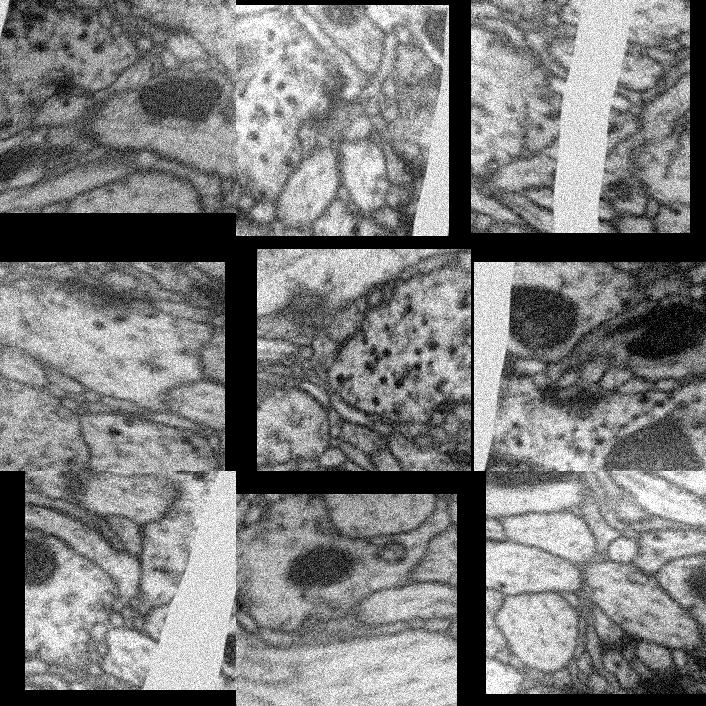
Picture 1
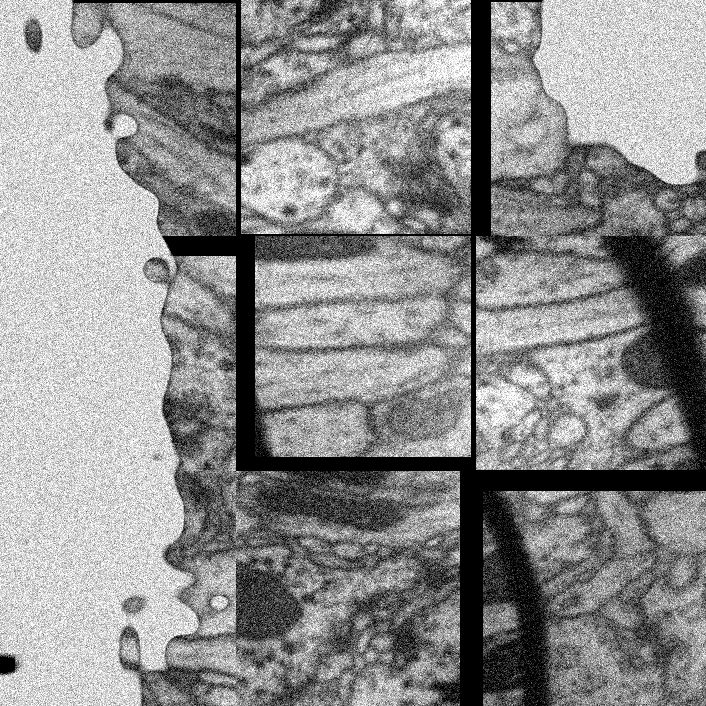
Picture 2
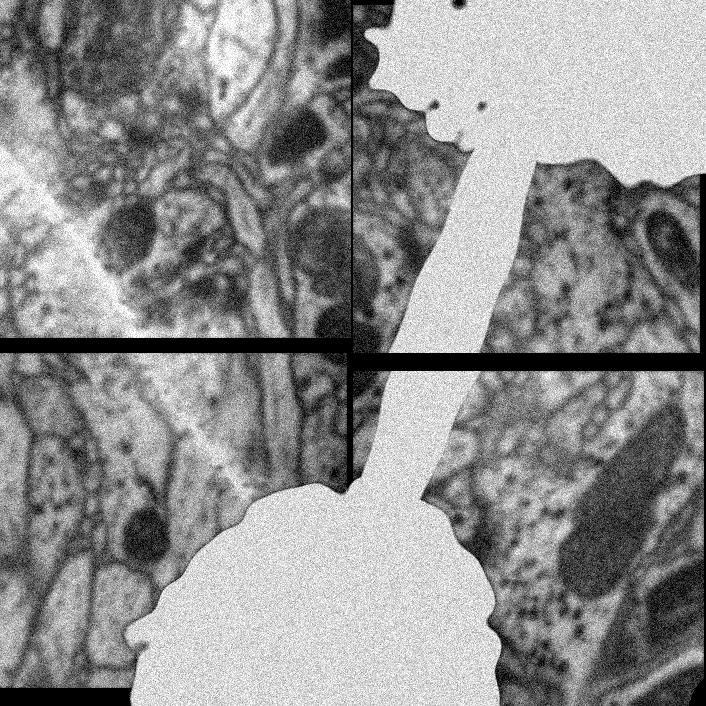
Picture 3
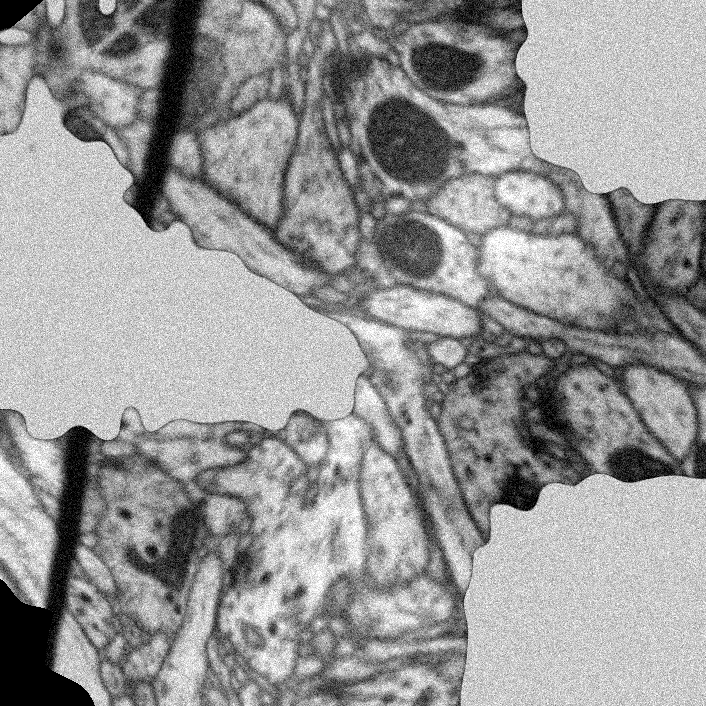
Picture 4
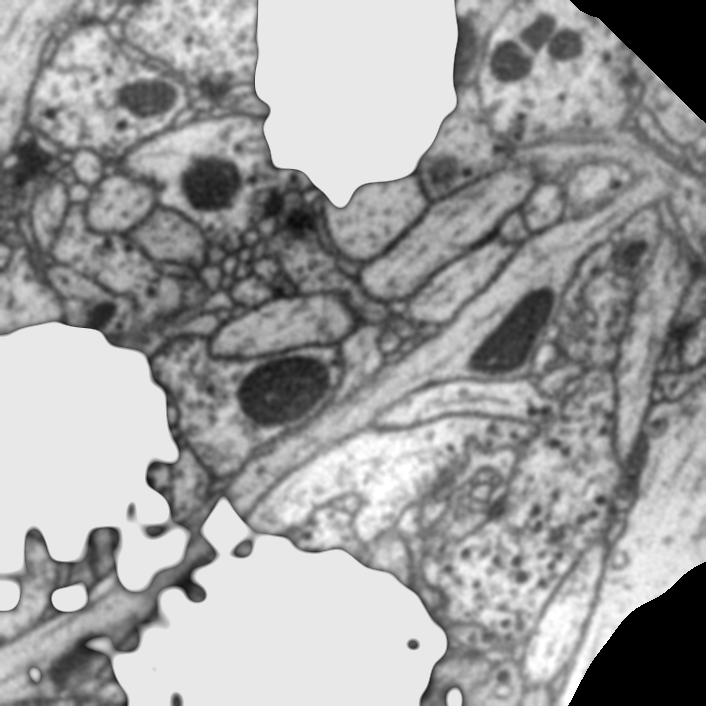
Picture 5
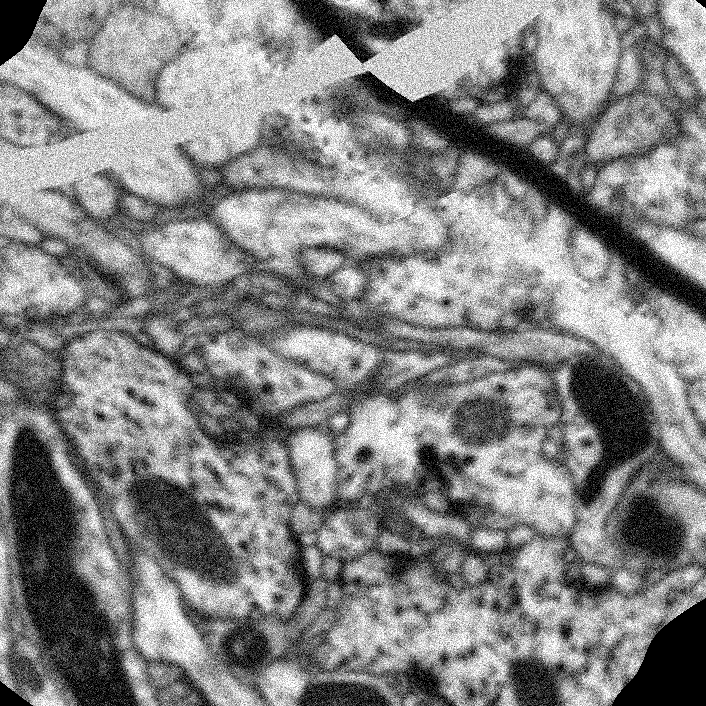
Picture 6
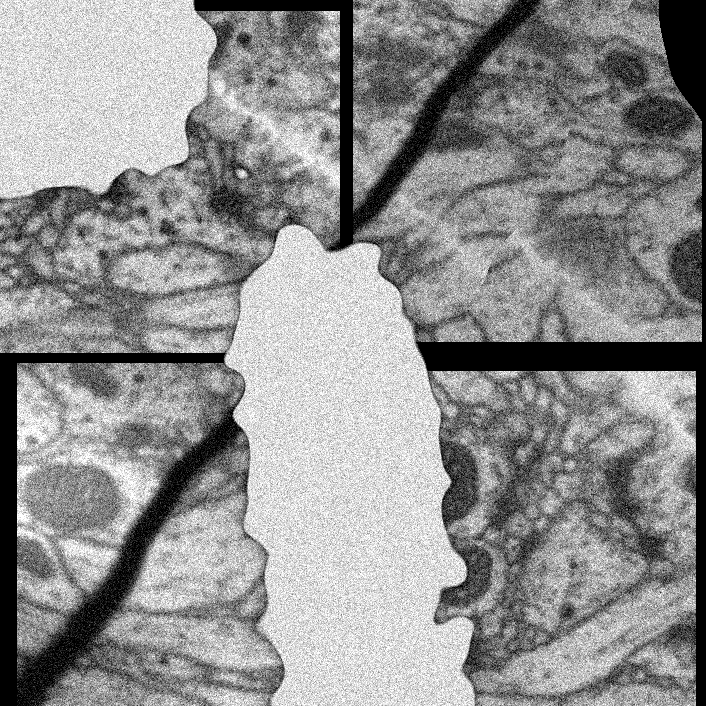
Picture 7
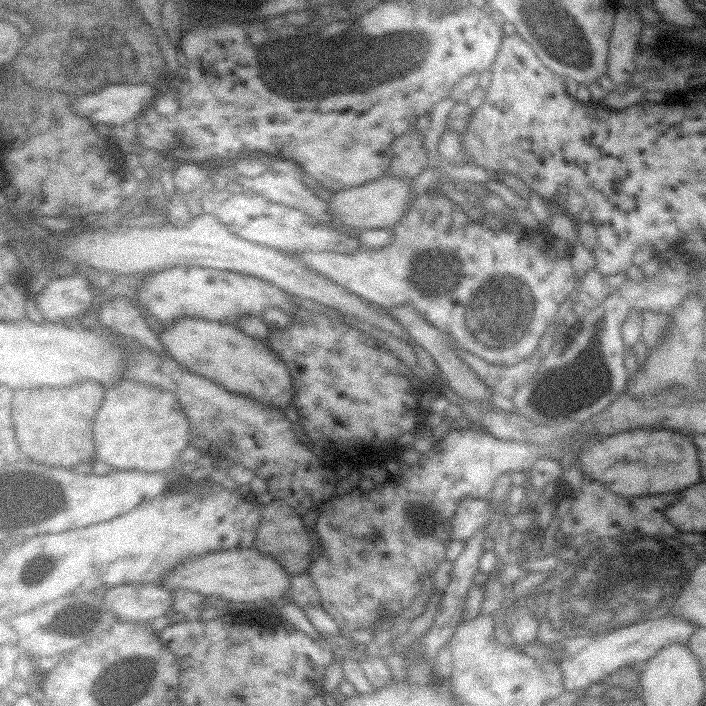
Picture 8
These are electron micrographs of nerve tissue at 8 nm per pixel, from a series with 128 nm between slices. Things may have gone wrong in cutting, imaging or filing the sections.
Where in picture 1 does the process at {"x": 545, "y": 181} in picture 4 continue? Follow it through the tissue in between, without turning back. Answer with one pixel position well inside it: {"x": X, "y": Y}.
{"x": 215, "y": 405}

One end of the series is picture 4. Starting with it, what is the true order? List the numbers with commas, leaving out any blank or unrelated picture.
4, 7, 2, 5, 1, 6, 8, 3

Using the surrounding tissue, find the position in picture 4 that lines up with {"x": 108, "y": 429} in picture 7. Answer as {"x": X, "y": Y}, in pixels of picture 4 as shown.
{"x": 561, "y": 475}

